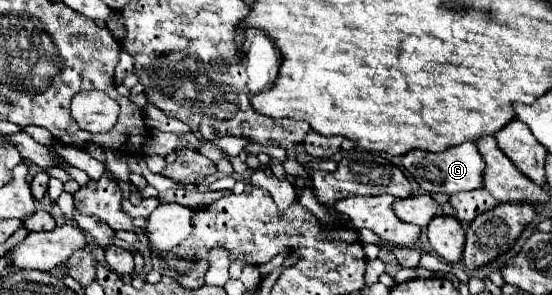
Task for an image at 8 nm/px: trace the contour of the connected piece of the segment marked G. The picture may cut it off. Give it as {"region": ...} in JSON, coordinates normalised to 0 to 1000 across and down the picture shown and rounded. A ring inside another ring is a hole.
{"region":[[[855,478],[841,492],[815,498],[801,519],[775,519],[775,512],[743,512],[728,532],[728,553],[736,580],[754,607],[754,620],[772,647],[772,654],[808,654],[822,661],[833,647],[859,647],[873,634],[873,586],[877,586],[877,539],[862,492]]]}

